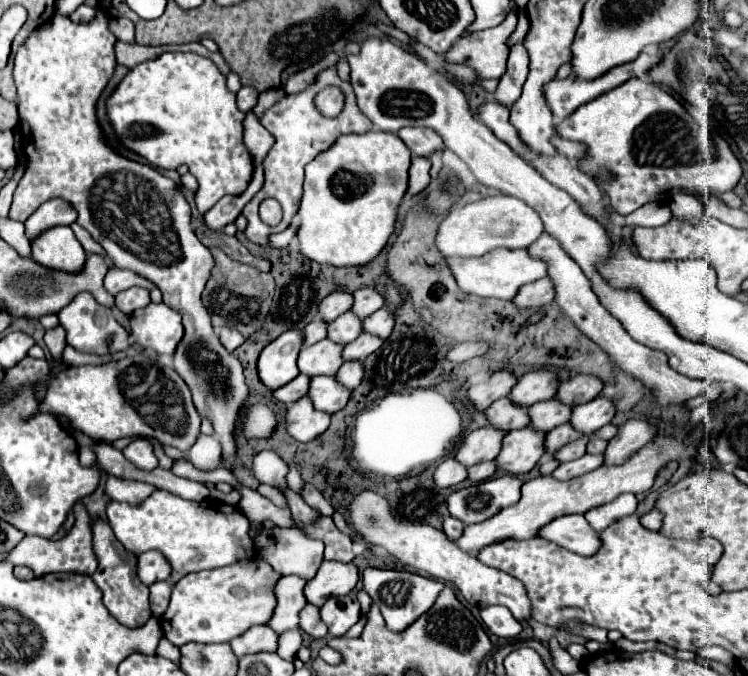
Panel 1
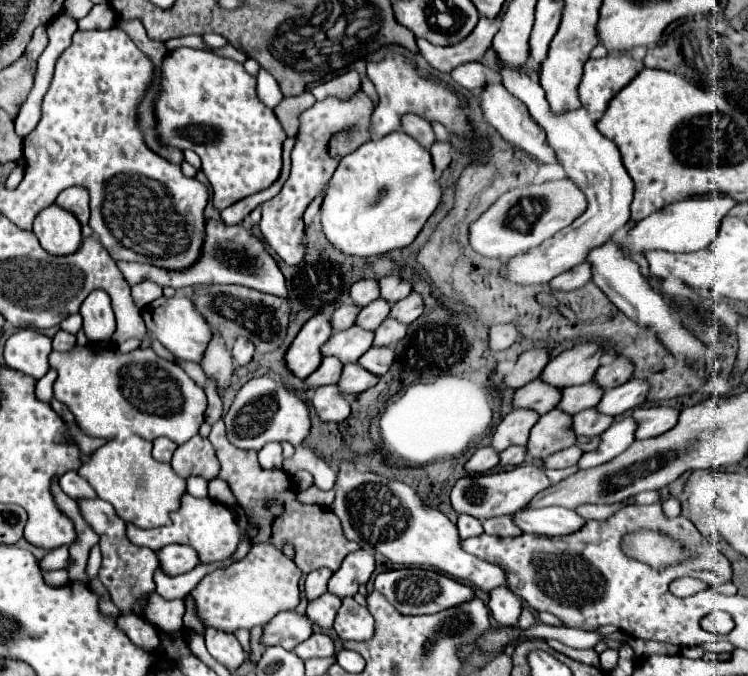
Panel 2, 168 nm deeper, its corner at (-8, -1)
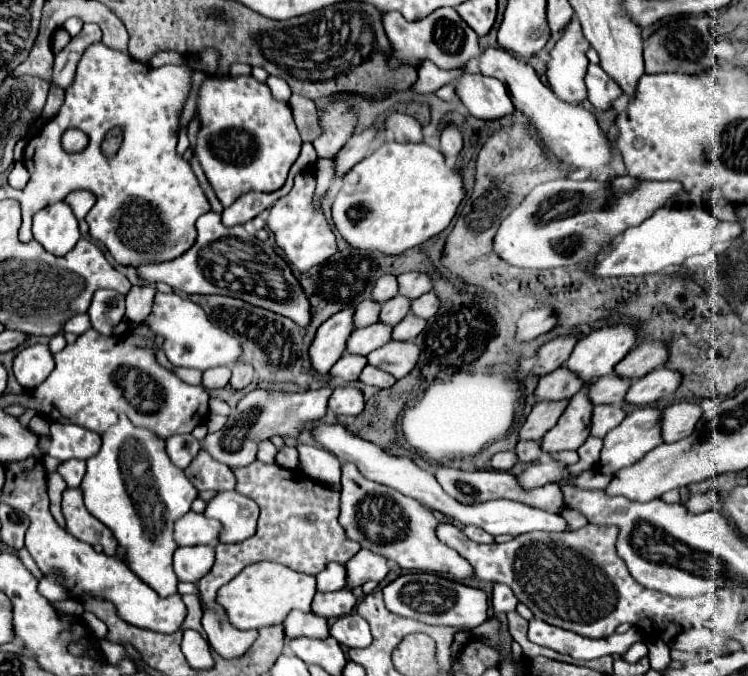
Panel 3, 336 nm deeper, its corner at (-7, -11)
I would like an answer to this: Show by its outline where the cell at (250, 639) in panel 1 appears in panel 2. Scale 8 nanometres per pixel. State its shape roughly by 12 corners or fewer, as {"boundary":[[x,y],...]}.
{"boundary":[[278,613],[264,627],[264,645],[292,651],[314,633],[308,615]]}

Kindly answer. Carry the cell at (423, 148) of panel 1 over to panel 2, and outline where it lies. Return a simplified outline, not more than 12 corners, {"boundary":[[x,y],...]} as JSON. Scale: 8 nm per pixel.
{"boundary":[[406,113],[402,131],[430,149],[436,141],[426,119]]}

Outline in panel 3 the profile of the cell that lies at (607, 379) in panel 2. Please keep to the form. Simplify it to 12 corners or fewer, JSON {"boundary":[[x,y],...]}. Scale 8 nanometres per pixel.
{"boundary":[[661,341],[637,345],[613,369],[635,381],[667,361]]}

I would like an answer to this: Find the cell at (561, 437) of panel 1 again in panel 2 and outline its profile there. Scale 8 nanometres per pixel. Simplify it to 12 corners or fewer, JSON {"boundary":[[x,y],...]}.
{"boundary":[[596,407],[574,415],[576,435],[596,437],[614,417]]}

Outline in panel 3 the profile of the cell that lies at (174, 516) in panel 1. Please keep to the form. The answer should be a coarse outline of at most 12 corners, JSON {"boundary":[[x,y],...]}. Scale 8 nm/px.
{"boundary":[[189,511],[175,523],[179,547],[217,545],[221,523]]}

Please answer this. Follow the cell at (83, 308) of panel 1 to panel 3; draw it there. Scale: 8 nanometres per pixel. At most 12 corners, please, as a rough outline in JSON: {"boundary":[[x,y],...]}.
{"boundary":[[111,289],[93,295],[91,327],[109,337],[125,317],[125,297]]}

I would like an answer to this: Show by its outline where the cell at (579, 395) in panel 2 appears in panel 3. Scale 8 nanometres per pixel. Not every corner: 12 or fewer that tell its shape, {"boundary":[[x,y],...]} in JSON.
{"boundary":[[609,373],[591,383],[593,405],[623,405],[629,381]]}

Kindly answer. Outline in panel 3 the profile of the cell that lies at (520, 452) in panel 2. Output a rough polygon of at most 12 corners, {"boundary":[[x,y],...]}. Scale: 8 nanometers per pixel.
{"boundary":[[539,441],[517,443],[521,463],[533,463],[543,455]]}

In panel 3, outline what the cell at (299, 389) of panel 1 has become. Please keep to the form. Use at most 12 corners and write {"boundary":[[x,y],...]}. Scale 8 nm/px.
{"boundary":[[343,355],[329,371],[343,383],[357,381],[365,357]]}

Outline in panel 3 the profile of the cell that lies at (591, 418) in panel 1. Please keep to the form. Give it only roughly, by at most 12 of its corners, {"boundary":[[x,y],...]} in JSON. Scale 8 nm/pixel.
{"boundary":[[651,371],[631,383],[625,403],[669,399],[681,383],[677,371]]}

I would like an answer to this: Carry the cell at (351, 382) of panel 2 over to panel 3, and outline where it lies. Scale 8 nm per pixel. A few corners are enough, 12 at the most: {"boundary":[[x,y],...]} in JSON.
{"boundary":[[369,365],[361,371],[363,385],[387,389],[397,379]]}

